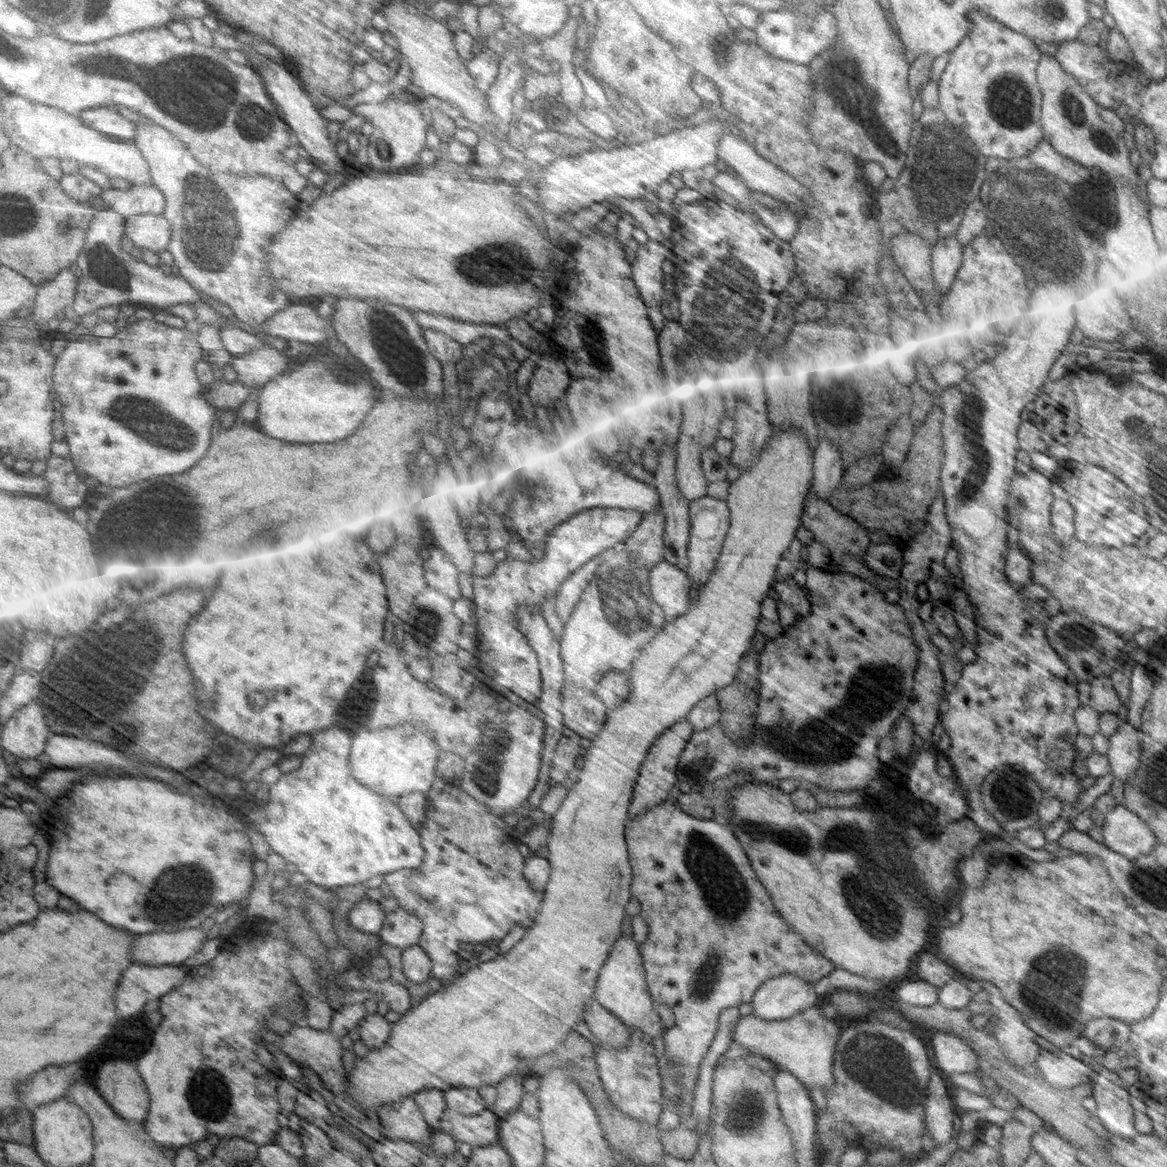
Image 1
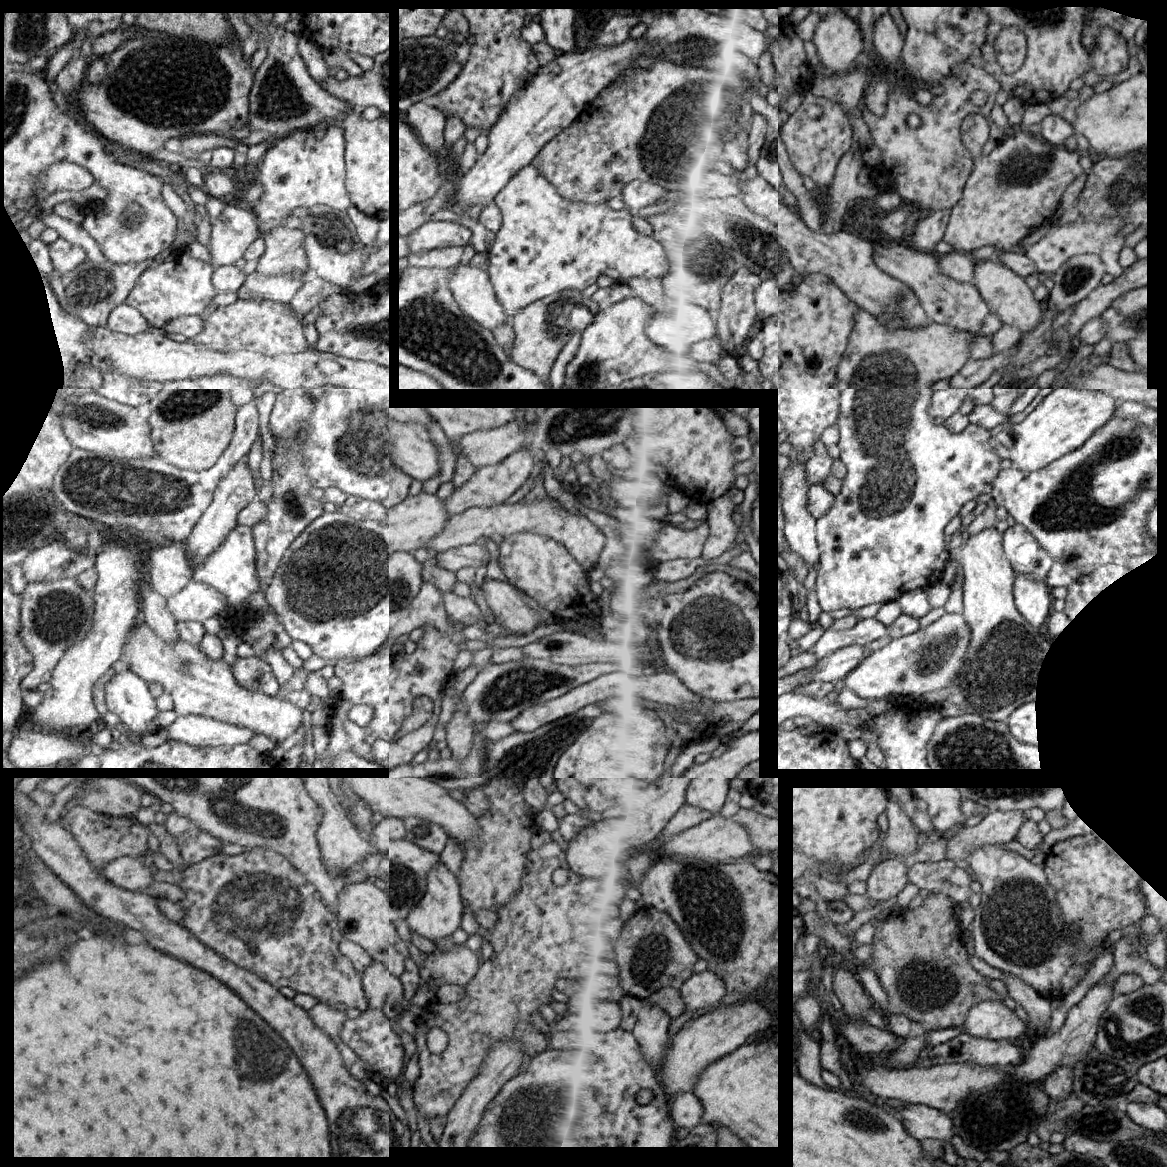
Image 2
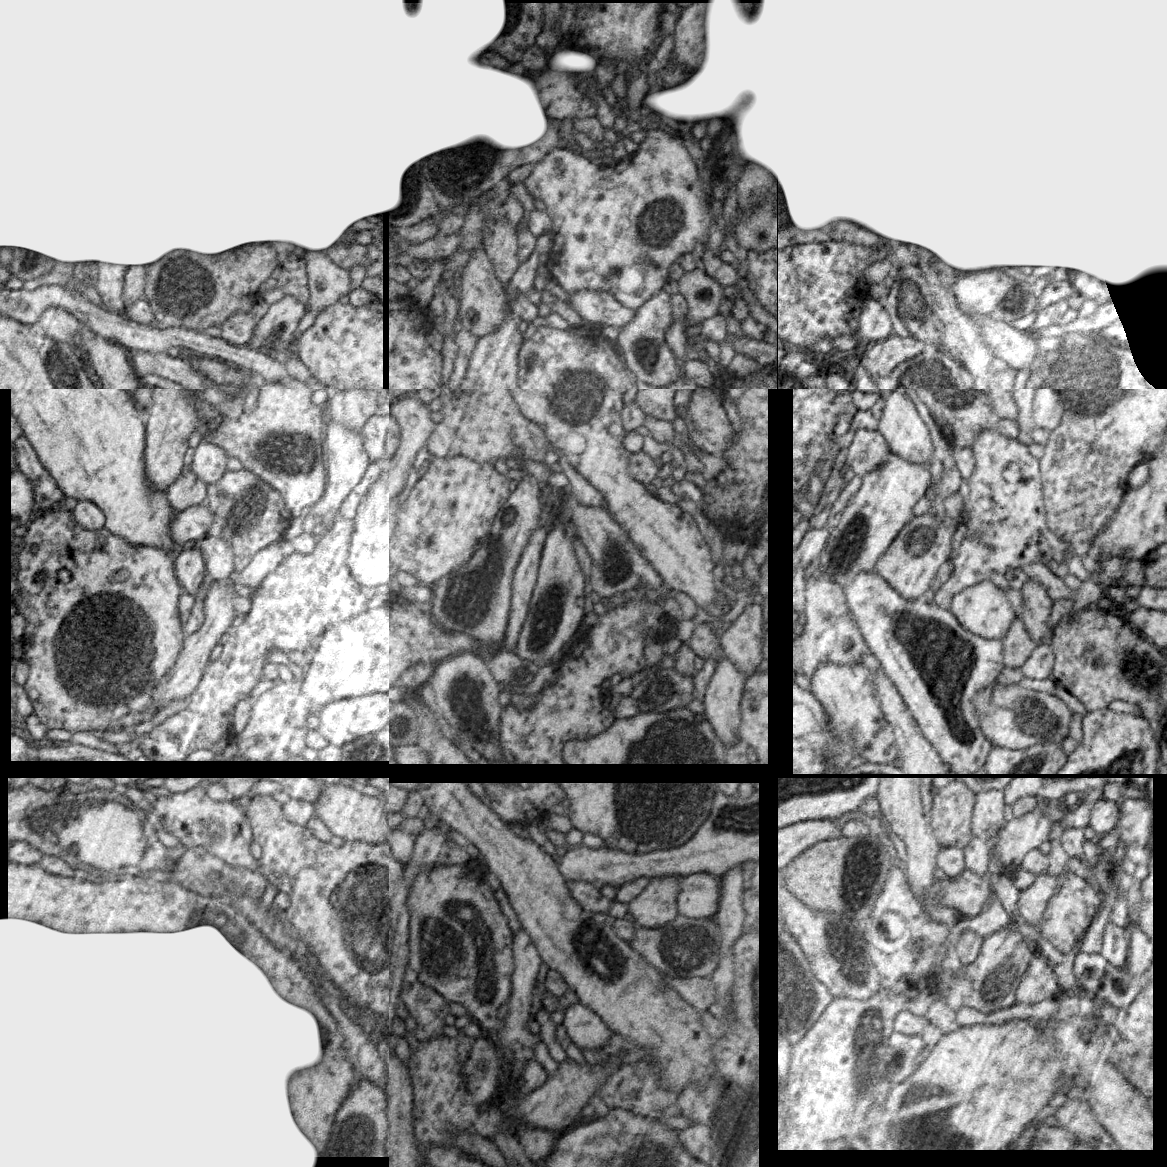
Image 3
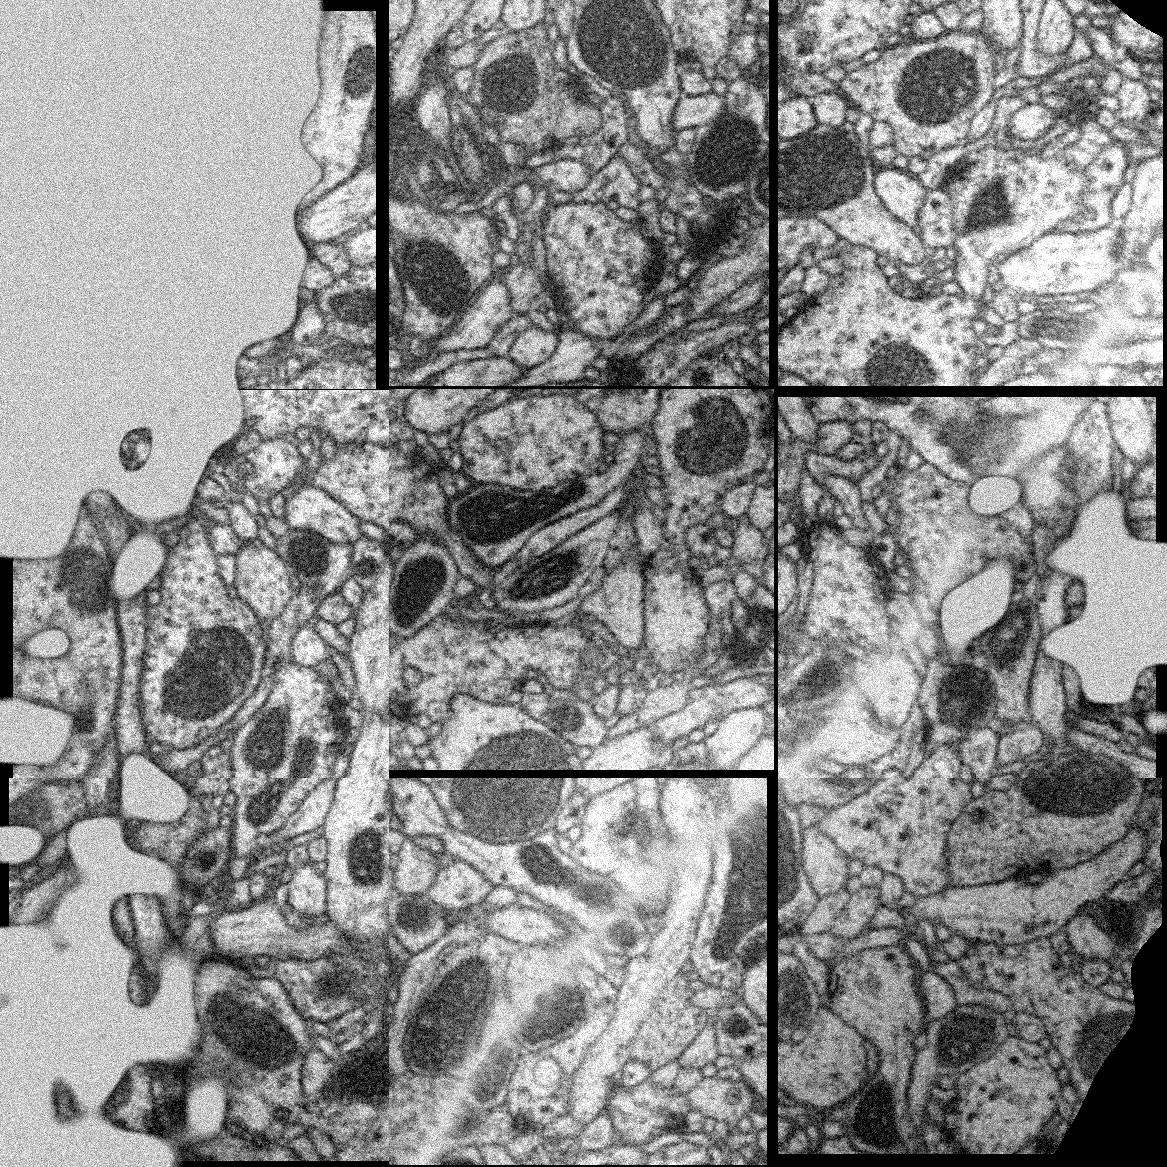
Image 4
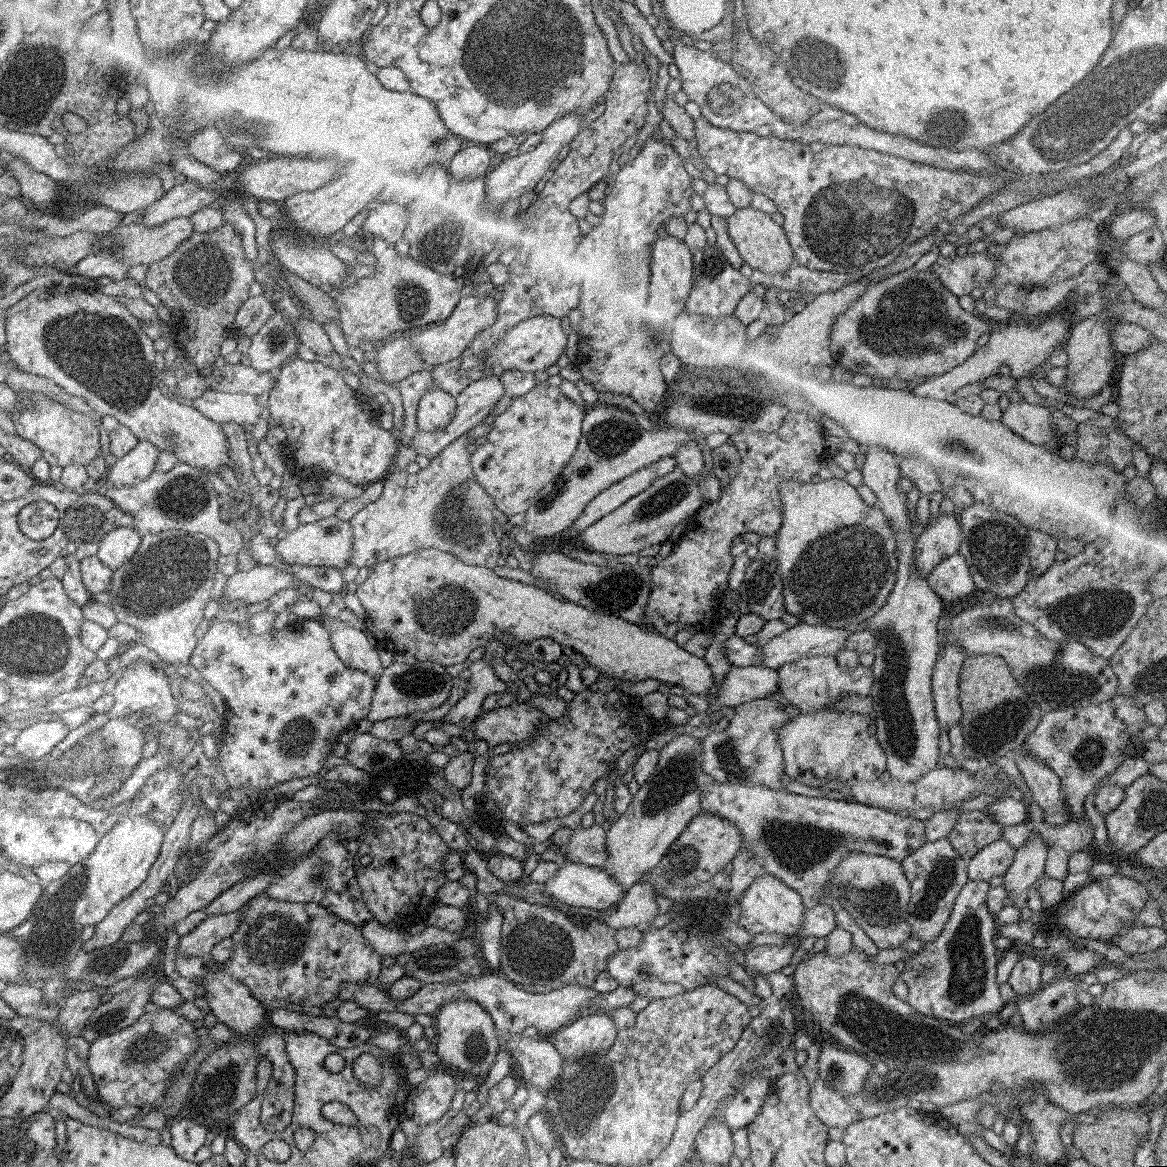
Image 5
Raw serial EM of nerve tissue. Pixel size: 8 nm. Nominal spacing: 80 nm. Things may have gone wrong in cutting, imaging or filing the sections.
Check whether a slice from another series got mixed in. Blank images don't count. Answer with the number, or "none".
1

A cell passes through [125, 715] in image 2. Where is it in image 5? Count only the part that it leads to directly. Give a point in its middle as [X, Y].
[1034, 423]

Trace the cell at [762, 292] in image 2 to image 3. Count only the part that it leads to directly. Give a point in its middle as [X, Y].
[875, 324]

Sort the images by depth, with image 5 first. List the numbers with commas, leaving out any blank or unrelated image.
5, 3, 4, 2

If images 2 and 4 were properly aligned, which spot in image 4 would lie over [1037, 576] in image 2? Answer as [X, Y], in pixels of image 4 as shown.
[916, 197]

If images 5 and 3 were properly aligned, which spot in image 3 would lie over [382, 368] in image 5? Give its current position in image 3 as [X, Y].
[348, 404]

